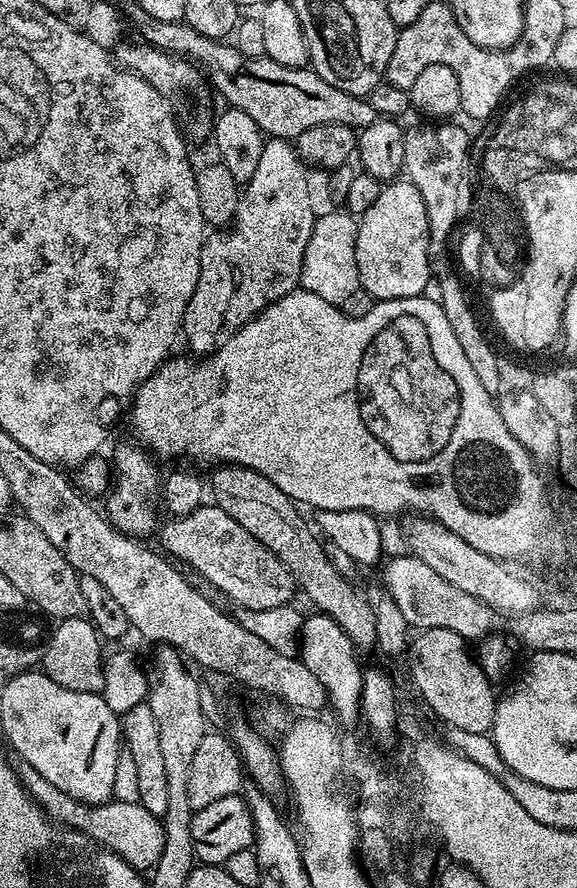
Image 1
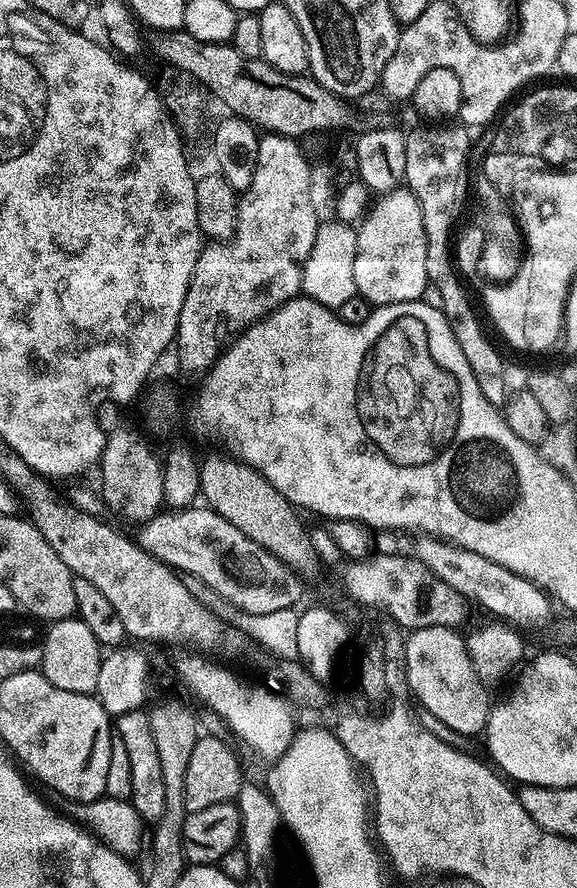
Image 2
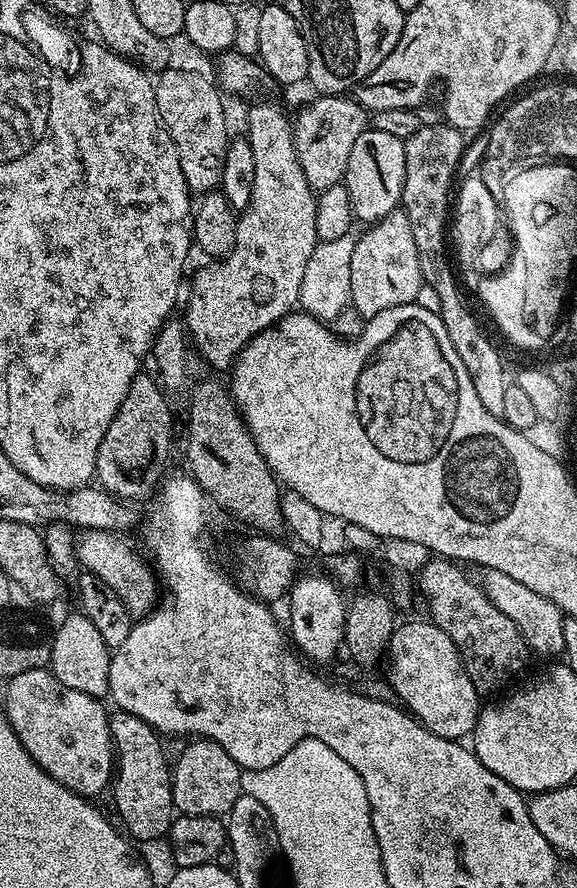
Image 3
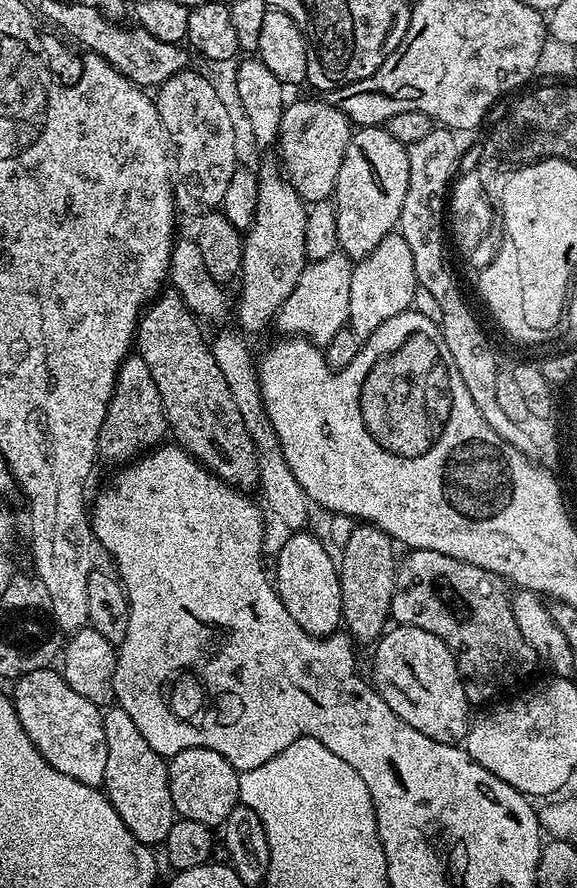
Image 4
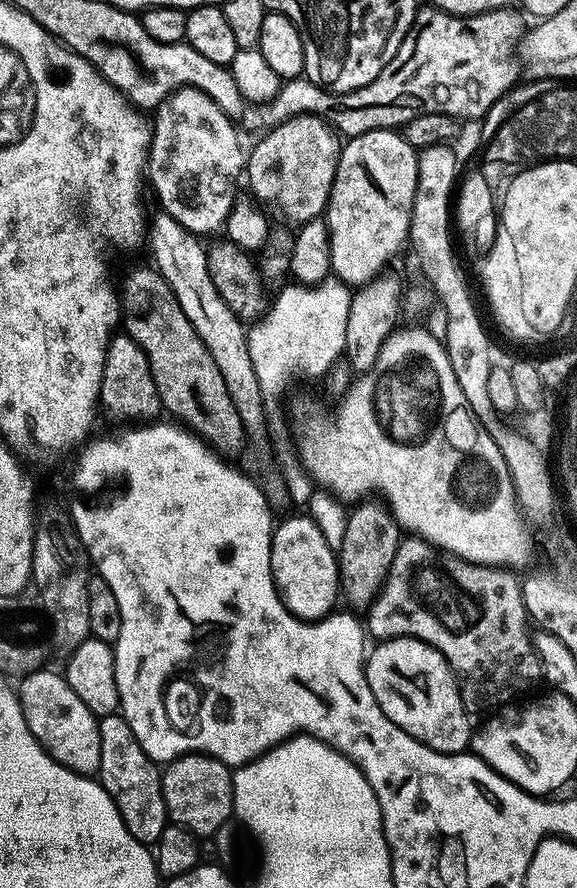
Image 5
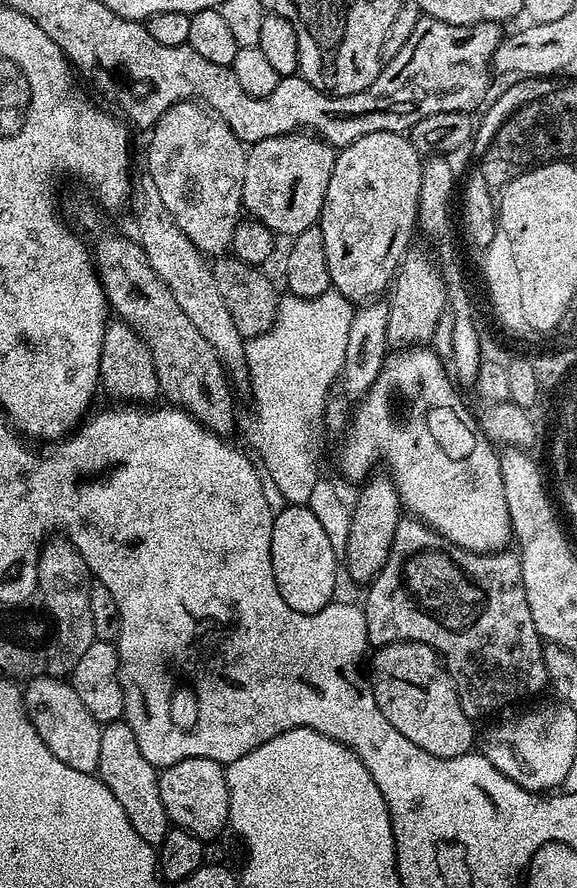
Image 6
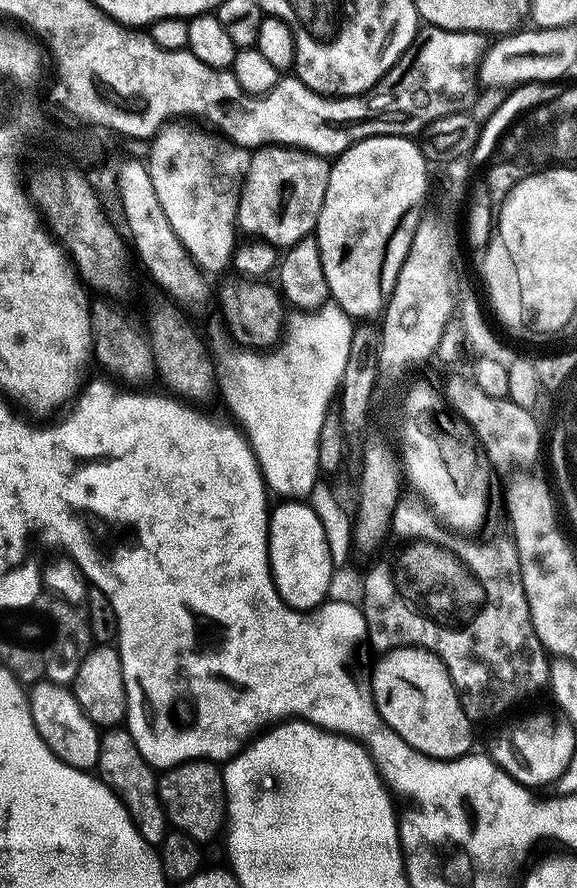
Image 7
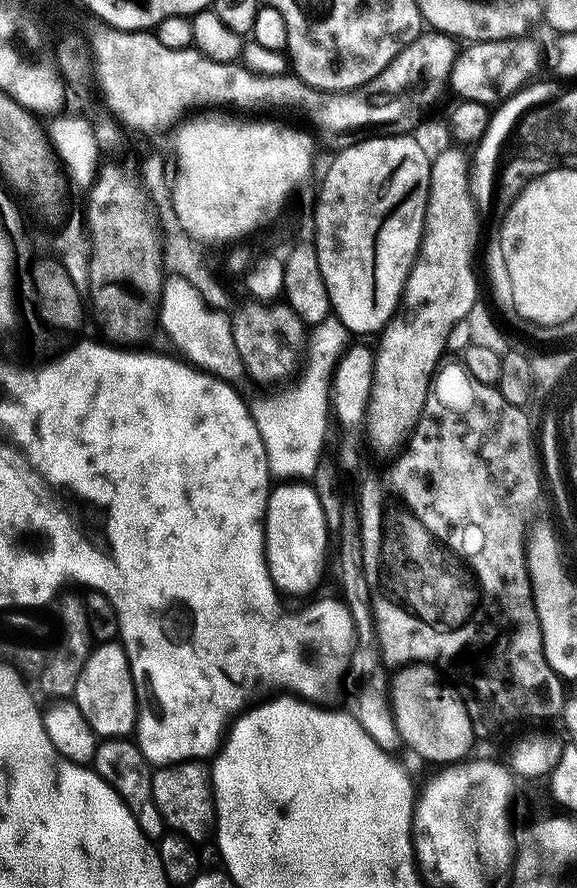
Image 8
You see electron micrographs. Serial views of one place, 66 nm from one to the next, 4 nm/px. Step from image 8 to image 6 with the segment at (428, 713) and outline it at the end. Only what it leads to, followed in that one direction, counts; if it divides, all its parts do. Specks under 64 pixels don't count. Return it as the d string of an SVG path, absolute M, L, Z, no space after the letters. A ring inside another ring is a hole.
M404 640L401 644L386 644L379 649L380 652L372 660L372 677L370 683L372 693L378 702L378 710L386 714L390 726L398 730L398 734L406 734L414 746L429 752L431 756L466 756L473 751L472 748L472 724L473 717L465 714L460 705L460 699L456 693L456 686L448 675L435 650L425 644L419 644L413 640Z

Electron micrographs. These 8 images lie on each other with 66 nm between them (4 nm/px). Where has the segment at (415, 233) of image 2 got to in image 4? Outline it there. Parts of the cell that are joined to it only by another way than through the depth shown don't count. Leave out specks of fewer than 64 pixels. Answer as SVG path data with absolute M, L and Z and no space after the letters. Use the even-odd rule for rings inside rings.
M399 231L389 232L369 256L355 261L350 278L350 310L347 327L359 338L367 338L387 322L394 314L402 314L413 307L417 280L414 272L413 255L406 238Z

